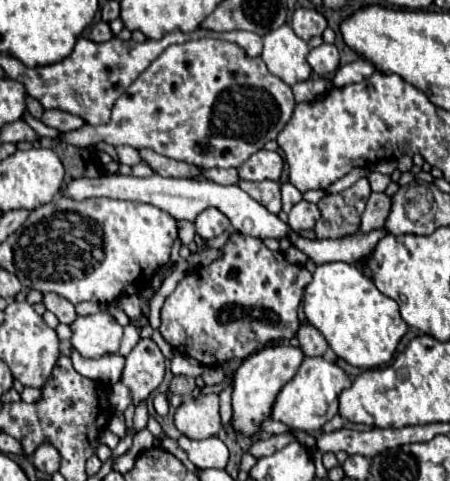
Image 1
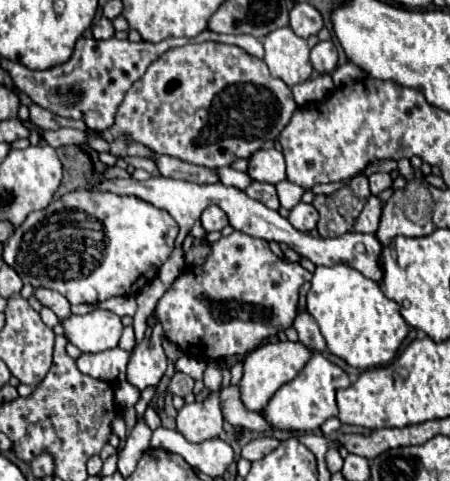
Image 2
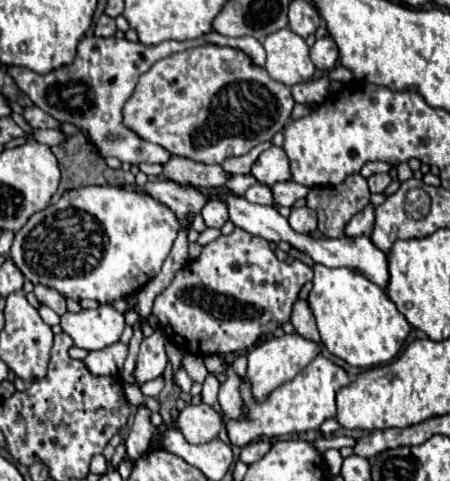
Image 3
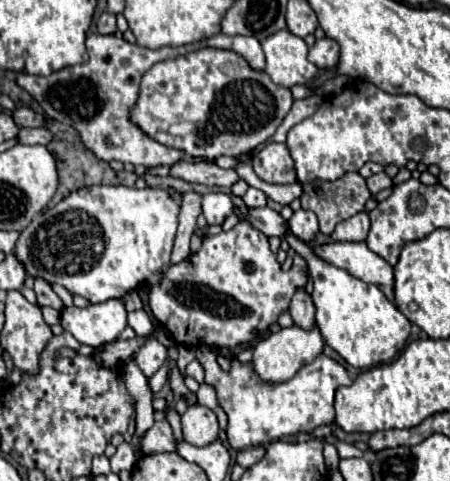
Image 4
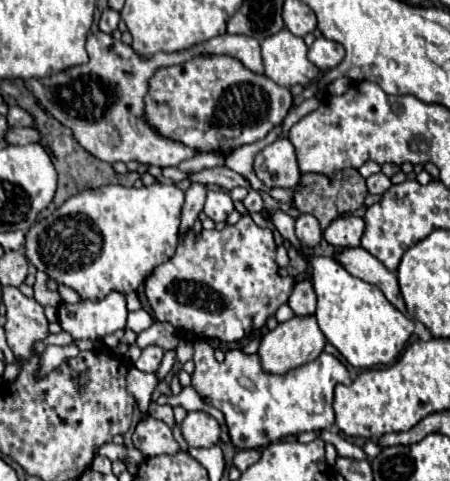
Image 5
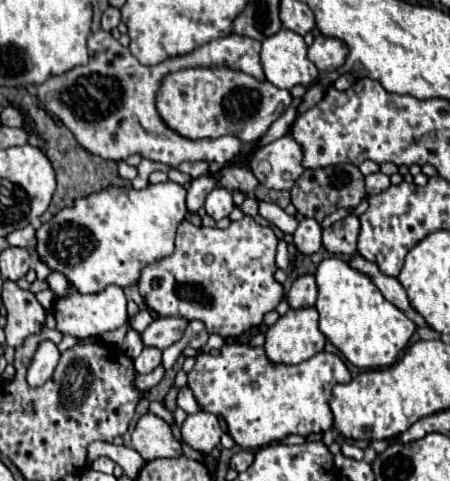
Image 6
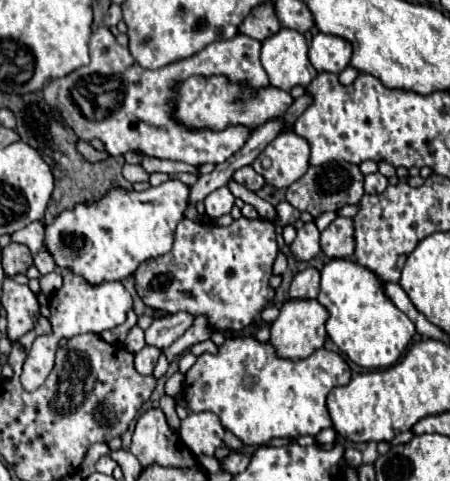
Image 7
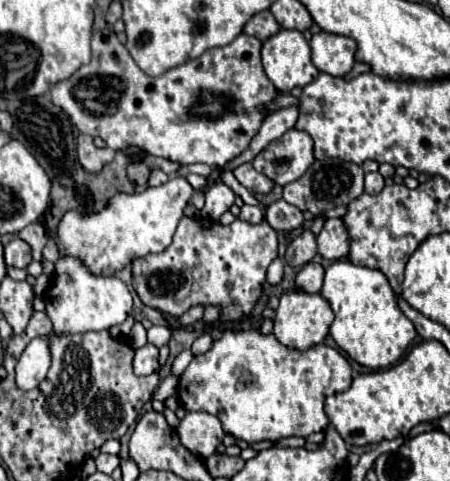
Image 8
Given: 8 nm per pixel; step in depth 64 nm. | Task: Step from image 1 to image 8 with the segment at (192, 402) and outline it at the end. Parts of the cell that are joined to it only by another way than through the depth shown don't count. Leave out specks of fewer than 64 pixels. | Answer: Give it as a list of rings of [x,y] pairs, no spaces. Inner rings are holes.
[[[188,412],[176,432],[180,442],[198,458],[212,456],[224,438],[220,420],[208,412]]]

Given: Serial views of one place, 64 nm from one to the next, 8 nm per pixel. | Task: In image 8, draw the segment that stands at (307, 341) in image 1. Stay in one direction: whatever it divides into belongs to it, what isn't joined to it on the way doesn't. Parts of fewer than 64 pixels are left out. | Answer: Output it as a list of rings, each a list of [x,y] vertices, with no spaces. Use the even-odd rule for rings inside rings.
[[[308,262],[296,276],[296,288],[308,294],[316,294],[322,288],[322,280],[324,280],[324,268],[320,264]]]

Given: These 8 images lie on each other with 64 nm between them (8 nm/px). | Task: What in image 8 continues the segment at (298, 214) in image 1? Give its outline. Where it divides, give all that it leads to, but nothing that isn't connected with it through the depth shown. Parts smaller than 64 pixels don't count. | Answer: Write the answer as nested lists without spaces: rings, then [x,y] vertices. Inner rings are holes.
[[[304,228],[304,232],[288,244],[288,250],[286,250],[284,260],[286,260],[290,266],[304,266],[304,264],[308,264],[316,254],[318,254],[316,236],[314,236],[314,232],[312,232],[310,228]]]

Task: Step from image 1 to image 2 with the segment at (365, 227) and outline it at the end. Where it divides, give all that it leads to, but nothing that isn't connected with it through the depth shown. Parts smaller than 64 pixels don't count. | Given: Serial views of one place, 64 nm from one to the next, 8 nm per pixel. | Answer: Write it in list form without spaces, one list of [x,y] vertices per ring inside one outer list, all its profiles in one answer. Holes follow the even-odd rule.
[[[370,196],[364,210],[360,212],[358,220],[356,220],[356,232],[366,232],[366,234],[374,234],[378,224],[380,224],[380,216],[382,216],[382,208],[384,208],[384,202],[378,198],[378,196]]]

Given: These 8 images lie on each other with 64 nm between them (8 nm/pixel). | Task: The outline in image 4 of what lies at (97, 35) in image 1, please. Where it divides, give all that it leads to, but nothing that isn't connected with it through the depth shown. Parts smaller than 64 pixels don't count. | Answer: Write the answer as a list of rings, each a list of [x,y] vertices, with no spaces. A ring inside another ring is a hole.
[[[104,12],[98,20],[98,32],[100,34],[114,34],[116,32],[116,16]]]

